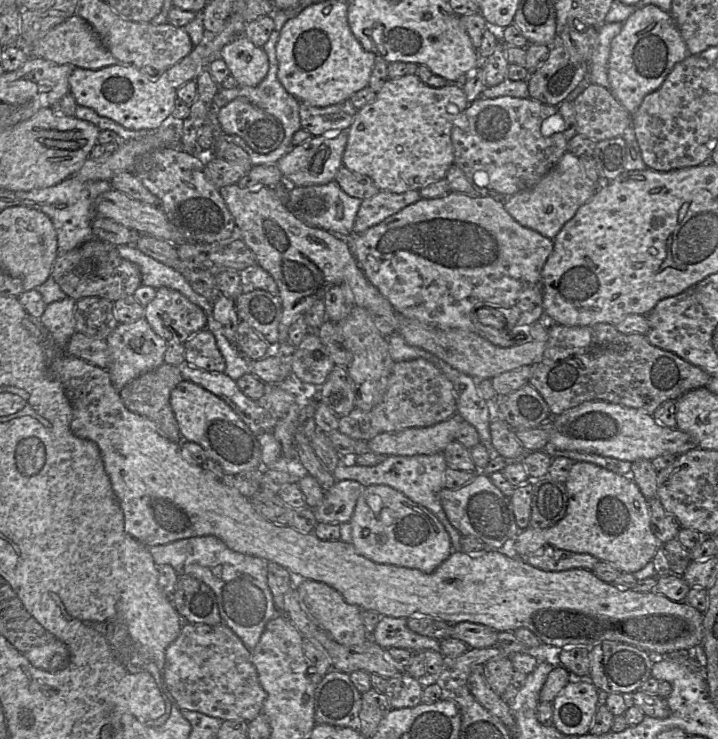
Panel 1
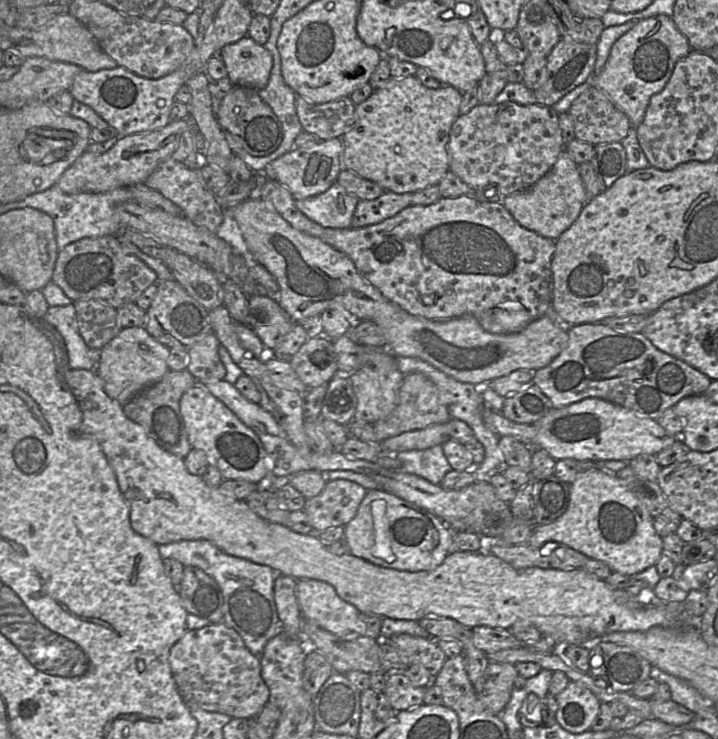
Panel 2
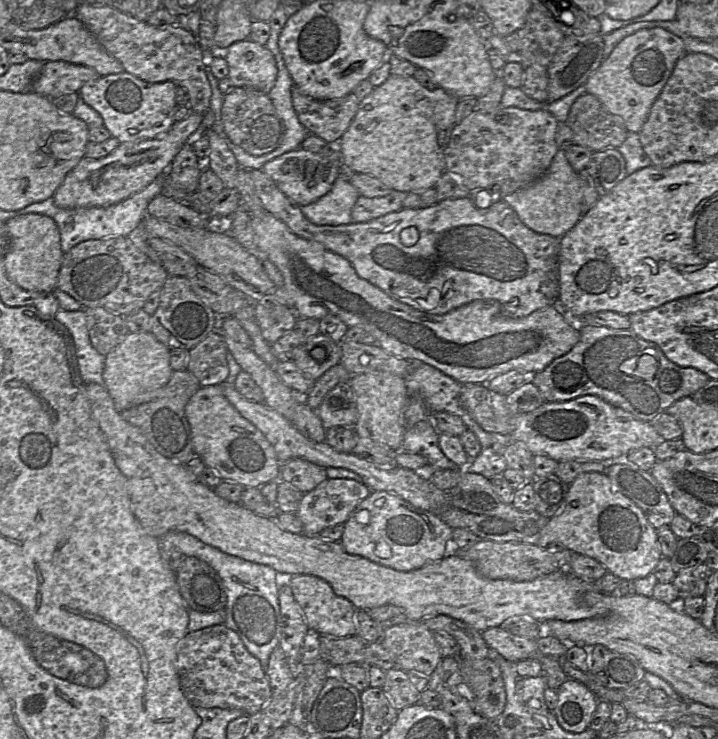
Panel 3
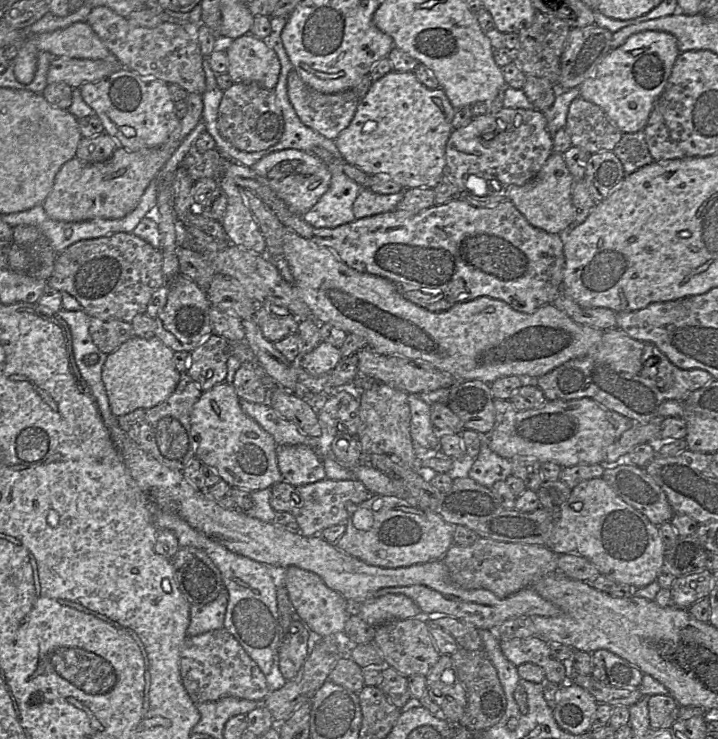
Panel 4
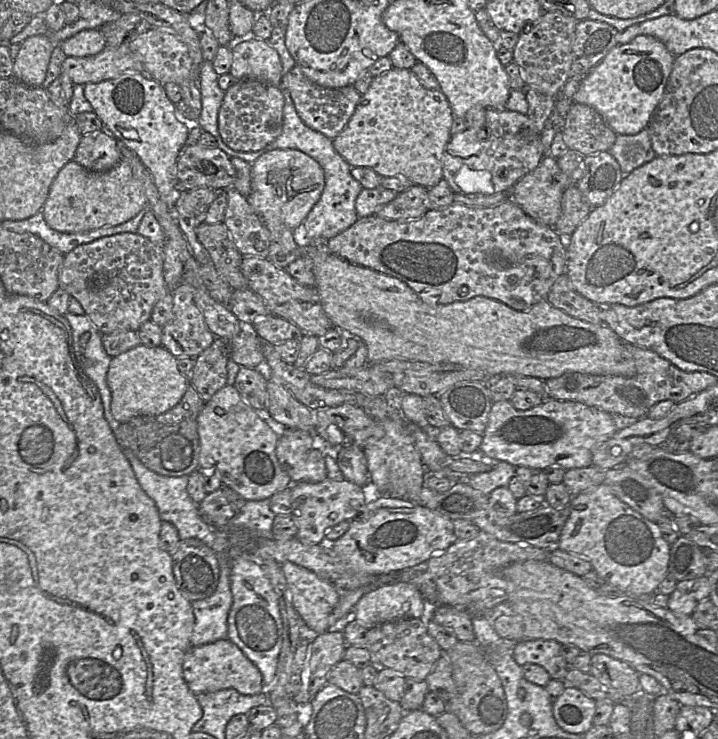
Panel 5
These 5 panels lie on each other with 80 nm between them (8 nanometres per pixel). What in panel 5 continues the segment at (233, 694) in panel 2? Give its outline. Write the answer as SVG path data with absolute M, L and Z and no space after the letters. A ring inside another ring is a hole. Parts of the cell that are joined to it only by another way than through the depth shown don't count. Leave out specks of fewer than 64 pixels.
M228 638L192 646L185 655L182 672L184 680L195 695L223 689L235 689L243 695L257 695L266 691L260 670Z

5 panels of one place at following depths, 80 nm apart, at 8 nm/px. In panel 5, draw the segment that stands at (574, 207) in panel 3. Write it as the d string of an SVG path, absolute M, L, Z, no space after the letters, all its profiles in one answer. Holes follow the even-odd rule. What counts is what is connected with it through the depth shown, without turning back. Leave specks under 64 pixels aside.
M543 158L539 166L510 190L510 198L535 221L554 227L561 214L561 200L568 187L568 179L557 159Z

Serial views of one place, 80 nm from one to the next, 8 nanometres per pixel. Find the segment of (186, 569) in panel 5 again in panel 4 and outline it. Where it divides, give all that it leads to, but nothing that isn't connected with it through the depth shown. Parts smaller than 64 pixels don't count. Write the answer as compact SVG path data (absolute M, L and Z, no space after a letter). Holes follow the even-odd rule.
M181 547L171 561L178 588L190 605L208 604L224 589L219 569L202 549Z

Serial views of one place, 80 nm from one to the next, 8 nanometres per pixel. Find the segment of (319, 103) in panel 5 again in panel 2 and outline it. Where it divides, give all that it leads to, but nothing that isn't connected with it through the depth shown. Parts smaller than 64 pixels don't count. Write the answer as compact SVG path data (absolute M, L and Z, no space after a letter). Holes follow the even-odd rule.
M296 96L296 113L303 131L314 134L321 141L342 138L354 118L355 107L350 96L323 104L314 104L304 97Z

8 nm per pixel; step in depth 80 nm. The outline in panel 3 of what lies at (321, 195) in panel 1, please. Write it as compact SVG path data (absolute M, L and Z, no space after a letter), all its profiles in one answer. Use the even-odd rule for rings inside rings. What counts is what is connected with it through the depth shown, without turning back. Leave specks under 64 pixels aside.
M340 175L327 194L300 209L315 225L351 224L352 208L359 196L357 189L349 183L348 179Z

